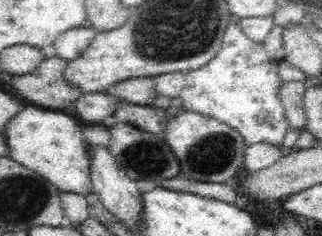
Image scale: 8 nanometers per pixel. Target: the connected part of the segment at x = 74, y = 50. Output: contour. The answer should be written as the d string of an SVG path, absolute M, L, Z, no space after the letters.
M77 26L59 34L54 41L54 48L58 57L71 61L82 56L98 34L96 27Z

